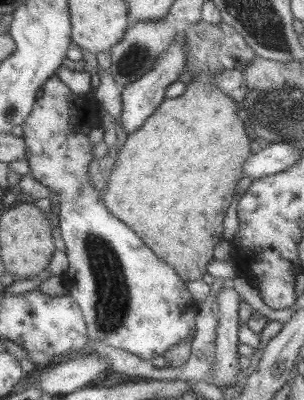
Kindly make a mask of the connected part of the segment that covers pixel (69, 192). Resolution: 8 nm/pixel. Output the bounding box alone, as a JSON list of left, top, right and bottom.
[20,73,199,360]

